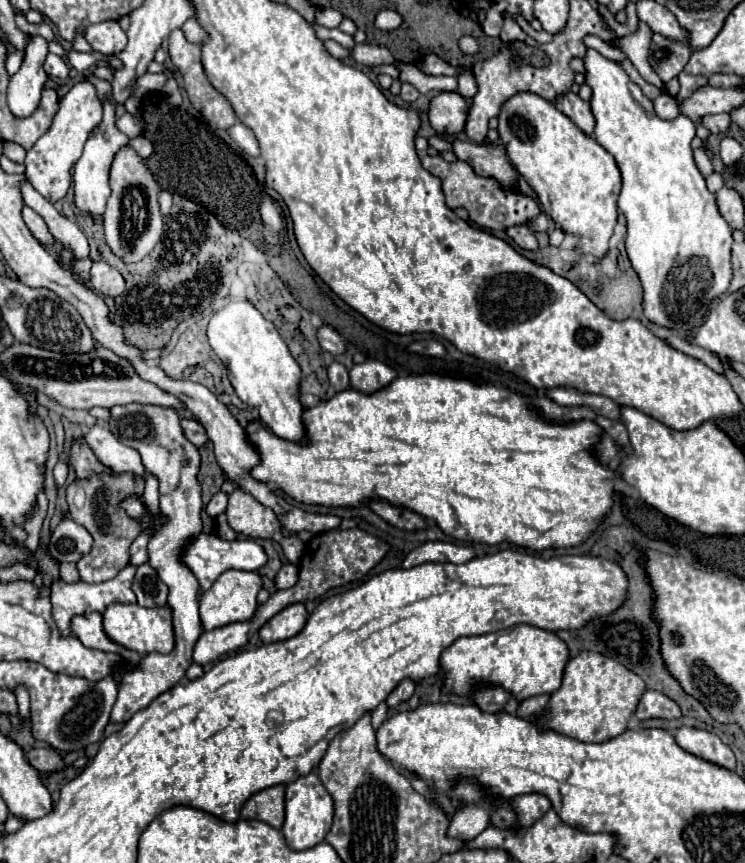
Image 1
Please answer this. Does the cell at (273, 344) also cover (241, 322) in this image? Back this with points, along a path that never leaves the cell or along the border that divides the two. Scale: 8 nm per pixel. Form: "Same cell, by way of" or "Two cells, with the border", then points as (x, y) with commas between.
Same cell, by way of (255, 335)

